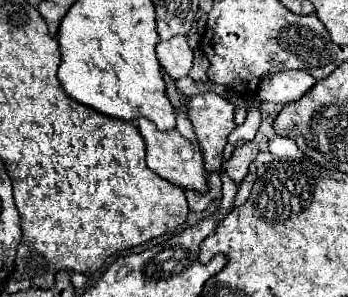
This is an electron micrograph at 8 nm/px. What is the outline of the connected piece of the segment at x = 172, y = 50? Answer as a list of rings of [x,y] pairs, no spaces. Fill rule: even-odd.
[[[173,36],[167,42],[159,42],[157,58],[159,58],[163,72],[175,80],[187,76],[193,66],[193,52],[191,52],[185,36]]]

